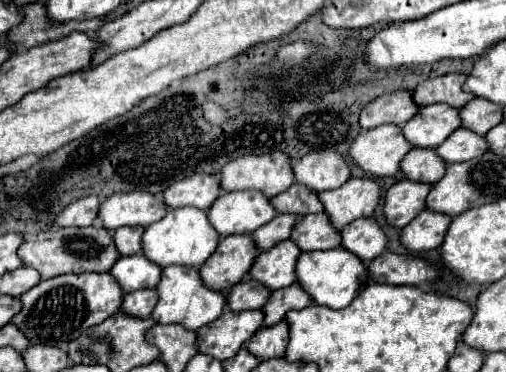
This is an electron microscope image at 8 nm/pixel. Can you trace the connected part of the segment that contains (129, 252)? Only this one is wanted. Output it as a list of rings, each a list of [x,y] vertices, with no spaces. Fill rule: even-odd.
[[[126,226],[126,228],[118,228],[114,232],[114,244],[120,252],[120,256],[134,256],[140,254],[140,236],[142,236],[144,228],[134,228],[134,226]]]

